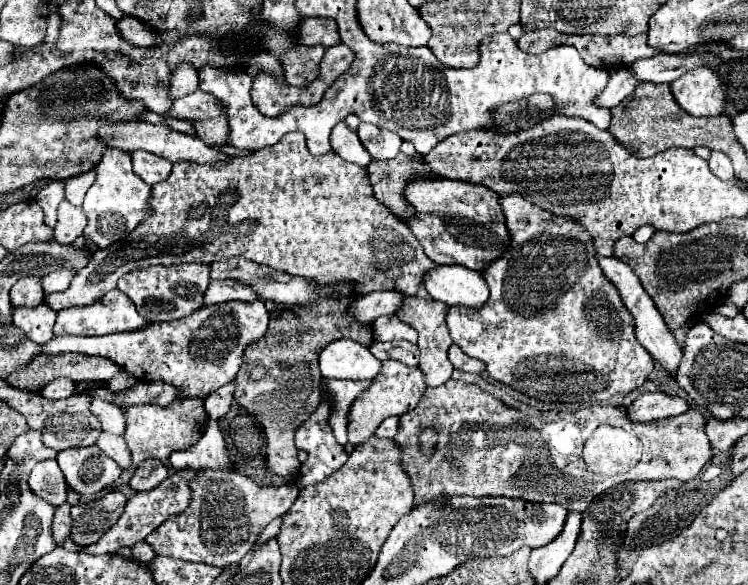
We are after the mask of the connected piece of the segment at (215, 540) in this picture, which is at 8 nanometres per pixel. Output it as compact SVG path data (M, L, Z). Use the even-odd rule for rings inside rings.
M201 469L197 471L199 483L191 485L191 503L189 507L177 515L161 523L151 535L147 535L147 543L153 547L155 555L165 555L171 559L199 561L215 567L227 567L231 563L239 563L245 553L253 547L261 531L279 515L285 515L295 503L299 489L295 483L287 483L281 487L259 487L249 477L239 471L219 471L219 469ZM223 519L243 519L243 527L239 527L237 541L231 543L231 535L225 535Z

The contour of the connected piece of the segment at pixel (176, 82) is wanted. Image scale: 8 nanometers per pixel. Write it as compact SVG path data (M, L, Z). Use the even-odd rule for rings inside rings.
M183 61L183 63L179 65L179 69L173 71L173 75L171 75L169 97L171 97L171 99L185 97L185 95L193 93L197 87L199 87L199 81L195 79L195 69L193 69L193 65L189 65L187 61Z

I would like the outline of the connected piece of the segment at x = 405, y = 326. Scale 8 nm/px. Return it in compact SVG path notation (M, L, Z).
M395 315L391 317L379 317L373 323L373 337L375 341L393 341L405 340L413 344L417 344L418 334L409 323L395 319Z

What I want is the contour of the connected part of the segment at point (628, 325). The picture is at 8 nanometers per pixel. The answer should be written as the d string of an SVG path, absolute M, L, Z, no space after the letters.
M513 193L513 195L505 195L501 197L501 209L505 215L505 225L509 229L509 241L511 245L507 247L509 251L505 251L499 259L491 261L483 271L483 279L491 289L489 301L483 307L463 307L463 305L453 305L447 311L447 327L451 331L451 339L455 345L459 345L463 349L463 353L467 353L469 357L475 357L479 361L485 363L485 371L489 373L491 379L509 385L511 389L525 393L527 397L545 401L545 403L581 403L581 405L601 405L609 399L613 399L615 395L627 395L635 389L639 389L645 379L649 377L649 373L653 371L653 357L637 343L635 335L633 335L633 319L631 315L625 311L625 305L621 303L615 287L605 279L605 275L601 275L601 269L597 267L595 261L595 251L593 251L593 241L589 239L589 233L583 231L583 227L577 227L577 223L573 223L571 219L565 217L557 217L557 215L549 215L547 211L541 211L541 207L525 201L521 195Z

